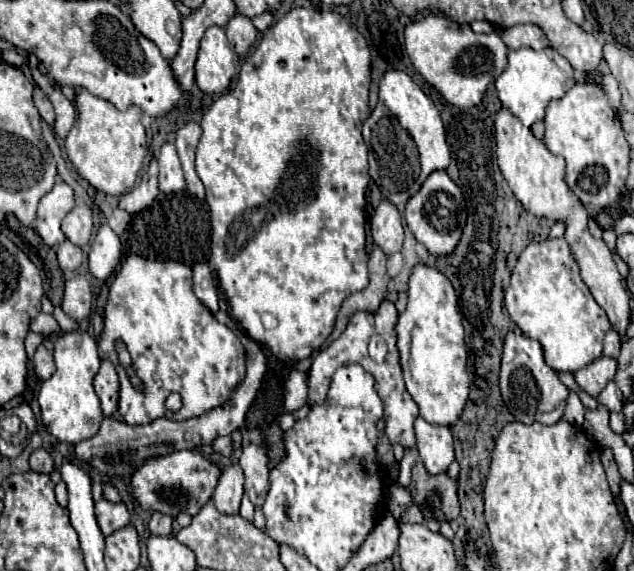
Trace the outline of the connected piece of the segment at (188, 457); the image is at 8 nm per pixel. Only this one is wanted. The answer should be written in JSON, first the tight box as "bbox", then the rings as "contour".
{"bbox":[130,451,222,517],"contour":[[[178,451],[166,457],[150,459],[144,467],[140,467],[132,477],[130,491],[144,509],[160,511],[170,517],[176,517],[178,513],[196,515],[212,497],[220,475],[222,469],[200,451]]]}

